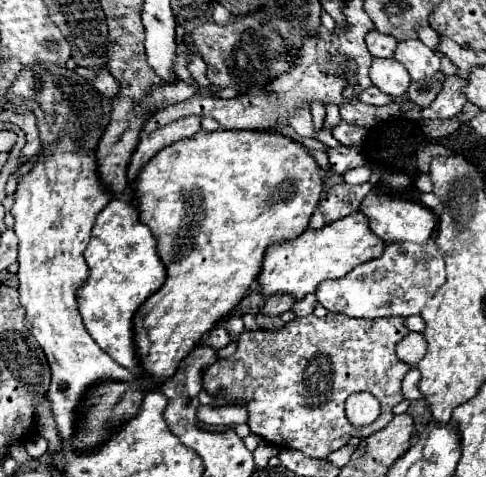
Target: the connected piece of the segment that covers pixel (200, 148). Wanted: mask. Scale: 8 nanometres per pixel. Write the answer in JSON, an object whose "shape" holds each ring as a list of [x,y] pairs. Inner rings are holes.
{"shape":[[[200,130],[192,138],[174,142],[160,150],[144,170],[140,170],[140,176],[134,182],[140,220],[152,230],[158,242],[158,252],[168,268],[162,288],[140,306],[134,318],[138,356],[142,360],[142,370],[152,378],[152,382],[142,386],[102,382],[96,386],[92,406],[88,406],[88,422],[84,422],[86,432],[80,442],[100,442],[100,438],[104,438],[104,430],[108,430],[112,422],[124,422],[124,418],[132,418],[132,414],[136,414],[136,406],[140,406],[142,398],[140,390],[152,388],[154,382],[168,380],[168,376],[176,372],[180,360],[200,342],[204,332],[216,326],[220,318],[228,316],[238,306],[258,276],[266,250],[272,244],[292,240],[306,230],[314,208],[320,204],[322,188],[322,170],[308,148],[278,130]]]}

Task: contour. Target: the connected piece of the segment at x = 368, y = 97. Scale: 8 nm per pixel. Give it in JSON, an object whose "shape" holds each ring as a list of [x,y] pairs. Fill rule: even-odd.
{"shape":[[[370,86],[368,90],[364,90],[364,94],[360,94],[360,100],[364,104],[372,104],[372,106],[386,106],[386,104],[392,104],[394,102],[394,98],[390,94],[382,92],[376,86]]]}

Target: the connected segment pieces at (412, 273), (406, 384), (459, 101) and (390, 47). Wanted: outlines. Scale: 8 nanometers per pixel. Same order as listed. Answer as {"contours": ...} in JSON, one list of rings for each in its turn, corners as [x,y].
{"contours":[[[[430,238],[428,244],[398,242],[388,244],[380,258],[356,266],[344,278],[322,282],[316,288],[316,300],[330,312],[354,318],[412,316],[422,312],[426,300],[436,292],[440,284],[444,284],[444,278],[444,260],[436,250],[434,238]]],[[[412,368],[404,380],[402,380],[402,392],[404,392],[404,398],[408,400],[416,400],[416,398],[424,398],[422,392],[418,390],[418,382],[420,382],[420,372],[416,368]]],[[[446,76],[444,84],[442,84],[442,90],[440,94],[434,98],[434,102],[428,106],[428,108],[422,108],[420,110],[420,116],[422,120],[428,120],[428,118],[452,118],[456,116],[462,106],[466,104],[466,96],[464,96],[464,88],[468,86],[468,82],[460,76]]],[[[370,30],[366,34],[366,46],[370,50],[372,56],[378,56],[378,58],[390,58],[394,56],[394,48],[396,48],[398,40],[388,36],[388,34],[380,34],[378,30]]]]}

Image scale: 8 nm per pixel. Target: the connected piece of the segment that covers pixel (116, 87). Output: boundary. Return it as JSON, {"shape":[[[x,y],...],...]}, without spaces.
{"shape":[[[100,70],[100,72],[98,72],[94,86],[96,86],[98,92],[100,92],[102,96],[106,96],[108,100],[114,100],[114,98],[120,94],[120,84],[118,84],[118,80],[116,80],[108,70]]]}

